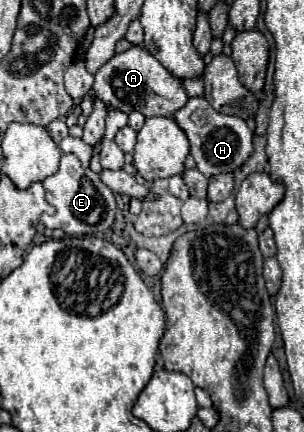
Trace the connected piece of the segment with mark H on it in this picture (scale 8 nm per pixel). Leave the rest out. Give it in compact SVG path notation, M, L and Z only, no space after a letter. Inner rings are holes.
M204 96L198 98L190 98L186 102L184 108L180 108L174 114L174 120L178 122L178 126L186 132L188 140L190 140L190 150L192 156L196 160L196 168L206 176L216 176L222 172L234 172L236 168L240 168L254 152L254 144L252 144L252 130L246 126L244 120L240 120L238 116L224 116L220 112L216 112L208 100L204 100Z

